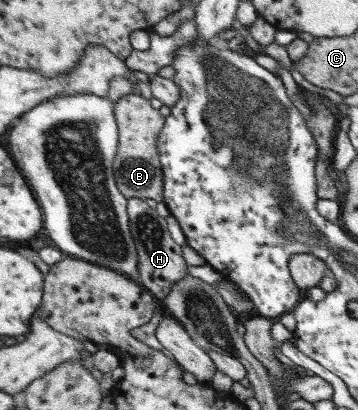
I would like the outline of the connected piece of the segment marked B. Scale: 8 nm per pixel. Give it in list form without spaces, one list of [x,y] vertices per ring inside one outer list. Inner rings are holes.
[[[136,93],[123,95],[115,102],[118,126],[118,149],[113,162],[114,177],[121,194],[128,199],[152,198],[164,200],[164,174],[157,150],[157,139],[164,127],[164,116],[153,108],[150,101]]]

